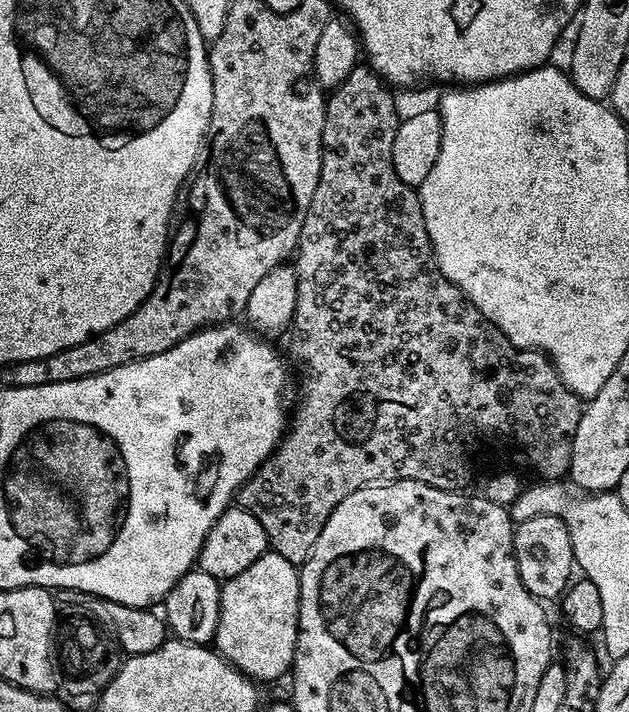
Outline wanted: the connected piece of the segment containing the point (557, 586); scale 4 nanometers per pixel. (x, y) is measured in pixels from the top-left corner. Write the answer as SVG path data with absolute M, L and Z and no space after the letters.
M547 514L520 520L514 528L514 558L522 586L526 586L531 596L541 602L555 601L563 596L573 579L576 562L567 524L559 516Z

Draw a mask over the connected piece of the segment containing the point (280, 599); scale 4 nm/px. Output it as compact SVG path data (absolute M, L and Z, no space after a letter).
M267 551L262 554L262 558L258 558L258 562L253 562L250 566L246 566L246 570L242 570L242 574L238 574L234 578L223 581L220 590L220 613L218 614L218 626L216 627L216 639L214 641L215 651L219 652L225 660L230 661L238 671L243 672L251 680L263 682L263 680L276 680L279 676L287 677L292 667L292 659L296 653L296 635L300 629L300 573L297 565L286 562L286 558L282 558L282 554L274 551Z

